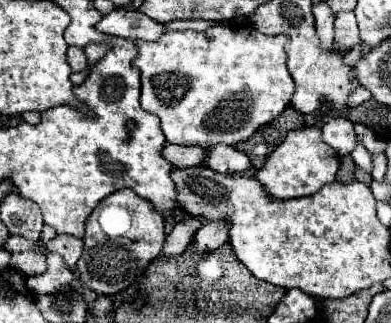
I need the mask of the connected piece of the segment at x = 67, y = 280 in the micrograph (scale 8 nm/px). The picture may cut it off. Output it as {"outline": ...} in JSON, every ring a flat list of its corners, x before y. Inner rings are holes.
{"outline":[[49,253,47,255,47,273,43,275,35,275,27,279,27,289,35,291,35,293,43,293,43,295,51,295,57,293,65,287,71,287,73,283,73,273,71,269,65,265,65,261,61,259,61,255,57,253]]}

